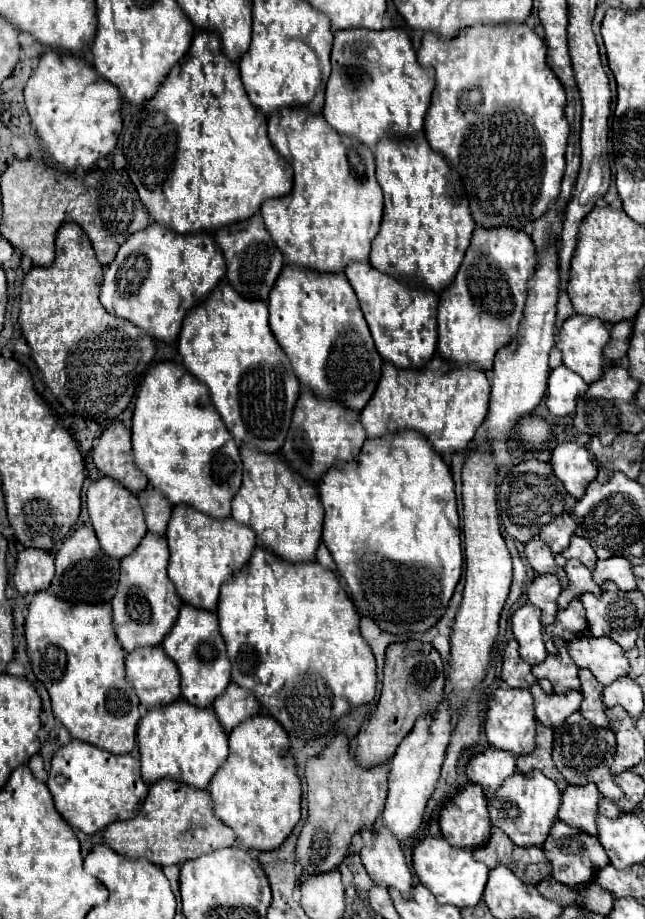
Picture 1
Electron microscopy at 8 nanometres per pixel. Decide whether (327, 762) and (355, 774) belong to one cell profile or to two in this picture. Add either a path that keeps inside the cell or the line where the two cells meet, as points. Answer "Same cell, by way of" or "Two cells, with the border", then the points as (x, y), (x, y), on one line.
Same cell, by way of (340, 775)

